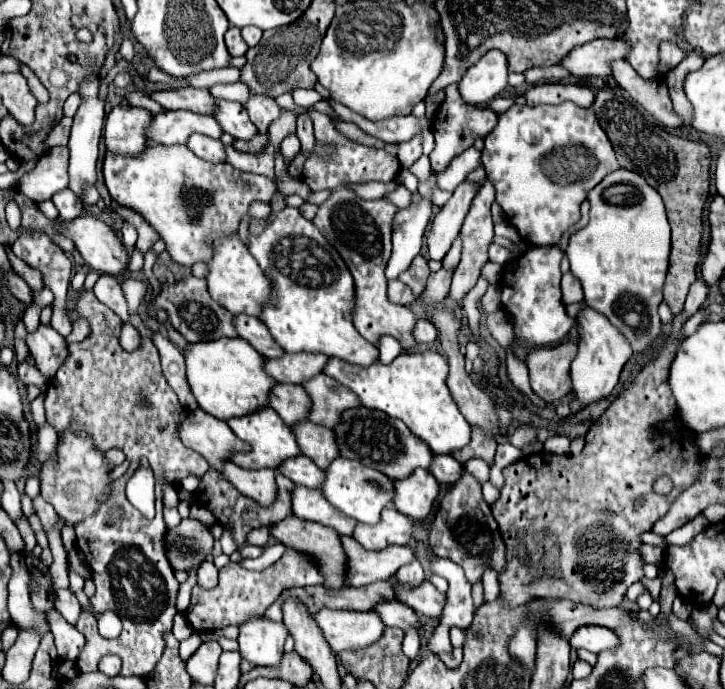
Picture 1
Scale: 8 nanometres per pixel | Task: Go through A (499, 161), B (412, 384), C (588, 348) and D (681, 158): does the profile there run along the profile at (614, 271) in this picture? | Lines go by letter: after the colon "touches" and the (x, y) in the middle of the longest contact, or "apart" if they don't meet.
A: touches (603, 178)
B: apart
C: touches (611, 324)
D: touches (652, 187)

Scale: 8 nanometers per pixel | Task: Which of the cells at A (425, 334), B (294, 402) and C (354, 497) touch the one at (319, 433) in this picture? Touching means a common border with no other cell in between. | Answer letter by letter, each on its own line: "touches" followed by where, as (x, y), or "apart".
A: apart
B: touches (300, 422)
C: touches (331, 463)

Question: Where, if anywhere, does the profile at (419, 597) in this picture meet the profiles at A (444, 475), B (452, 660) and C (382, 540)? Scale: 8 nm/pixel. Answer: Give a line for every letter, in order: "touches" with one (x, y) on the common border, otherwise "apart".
A: apart
B: apart
C: apart

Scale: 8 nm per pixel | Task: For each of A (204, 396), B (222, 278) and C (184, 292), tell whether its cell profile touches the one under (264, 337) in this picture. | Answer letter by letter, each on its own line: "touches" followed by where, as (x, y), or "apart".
A: touches (252, 346)
B: touches (248, 315)
C: touches (234, 326)

